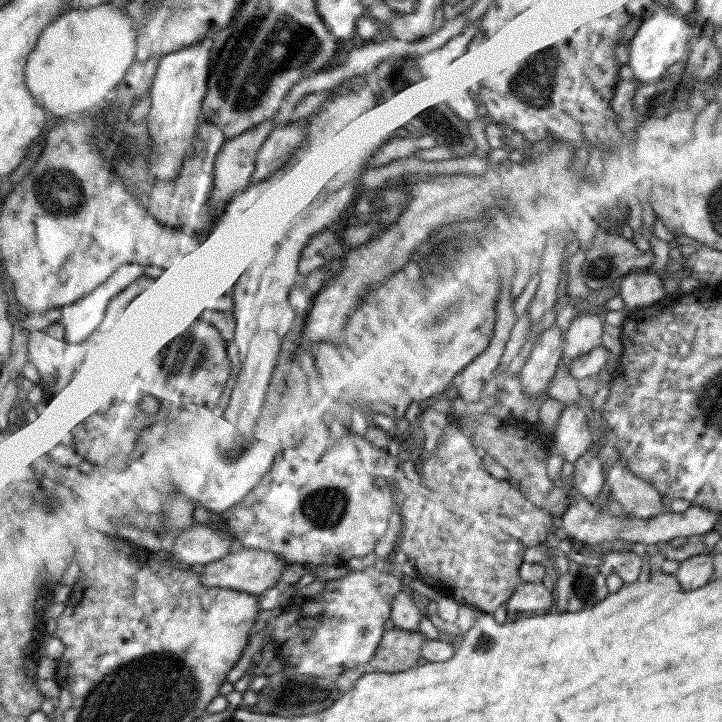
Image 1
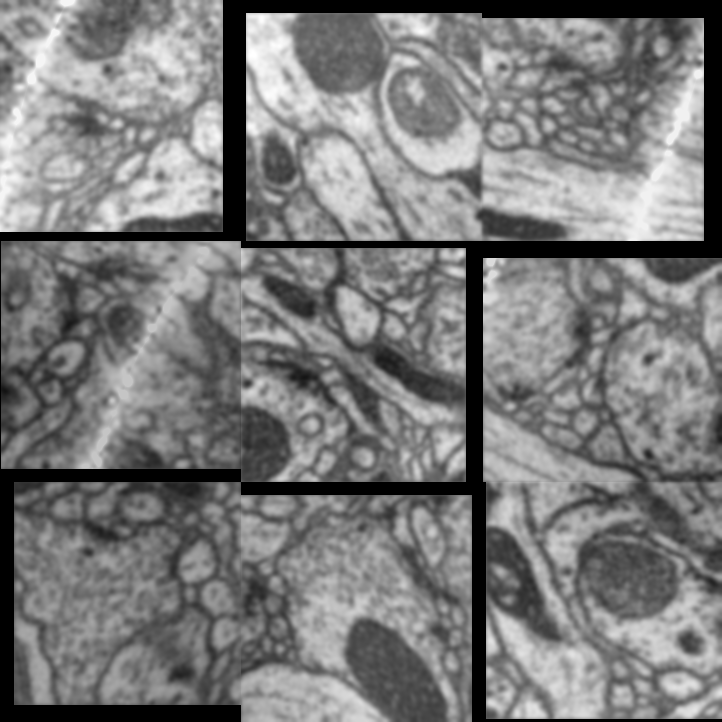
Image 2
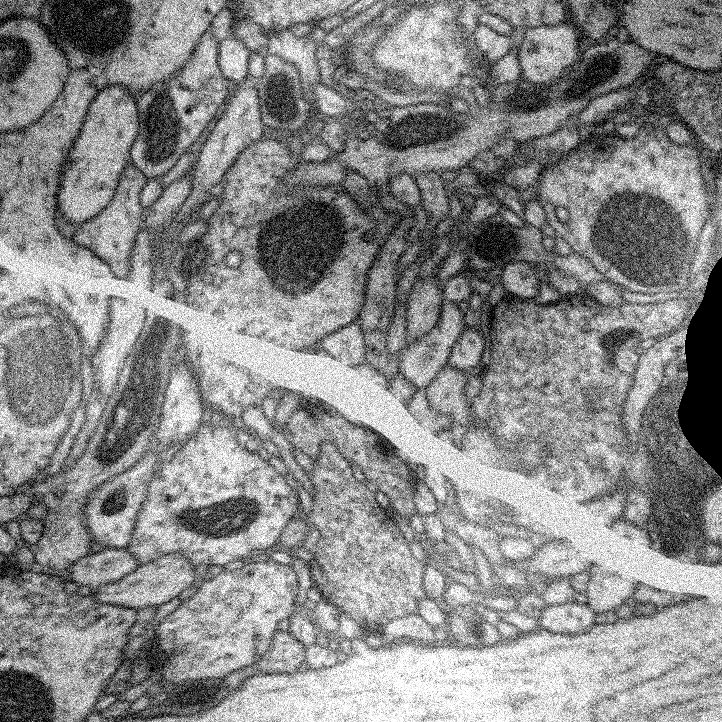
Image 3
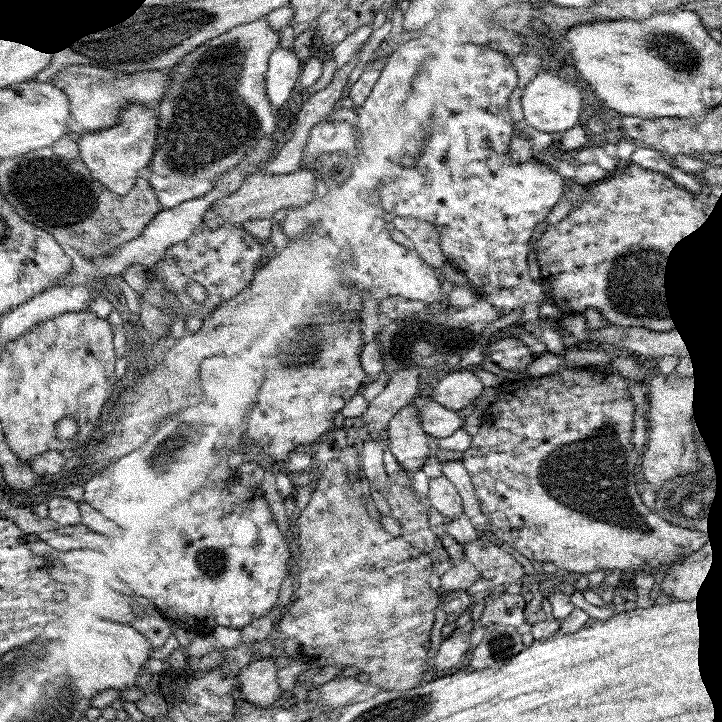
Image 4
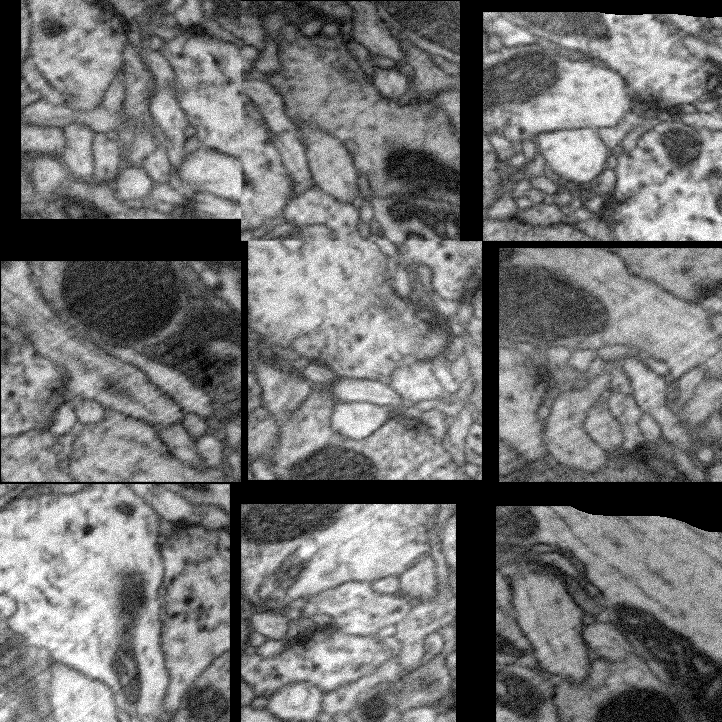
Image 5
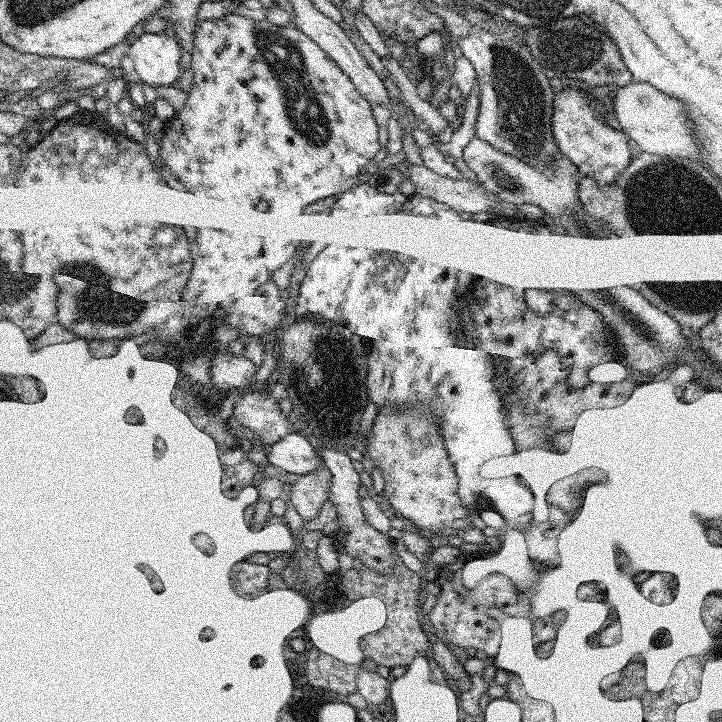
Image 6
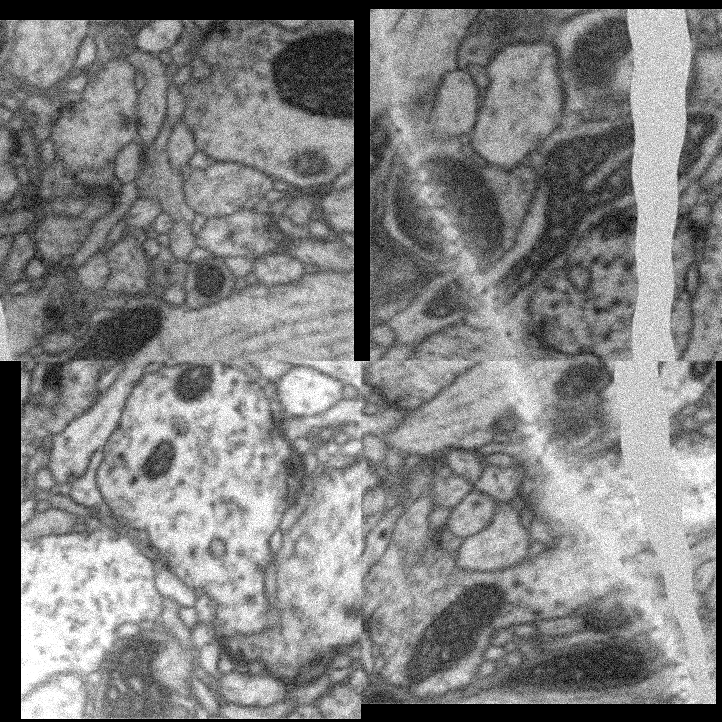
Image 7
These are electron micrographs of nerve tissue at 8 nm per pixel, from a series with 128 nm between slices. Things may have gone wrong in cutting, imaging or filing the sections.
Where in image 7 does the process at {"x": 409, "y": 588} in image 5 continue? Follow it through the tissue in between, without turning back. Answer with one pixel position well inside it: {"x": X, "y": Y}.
{"x": 179, "y": 147}

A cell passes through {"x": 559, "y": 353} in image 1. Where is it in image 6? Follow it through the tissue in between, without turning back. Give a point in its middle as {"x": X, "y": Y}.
{"x": 311, "y": 489}

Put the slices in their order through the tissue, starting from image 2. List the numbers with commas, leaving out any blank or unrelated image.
2, 3, 1, 4, 6, 7, 5

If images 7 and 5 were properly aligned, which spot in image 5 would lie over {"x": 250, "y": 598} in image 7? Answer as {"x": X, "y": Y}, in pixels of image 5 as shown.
{"x": 403, "y": 301}

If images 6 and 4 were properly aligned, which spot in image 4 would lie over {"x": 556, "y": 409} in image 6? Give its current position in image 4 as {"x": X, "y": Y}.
{"x": 213, "y": 320}

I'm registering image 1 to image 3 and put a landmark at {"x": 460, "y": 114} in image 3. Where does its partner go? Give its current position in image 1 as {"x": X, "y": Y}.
{"x": 582, "y": 129}

